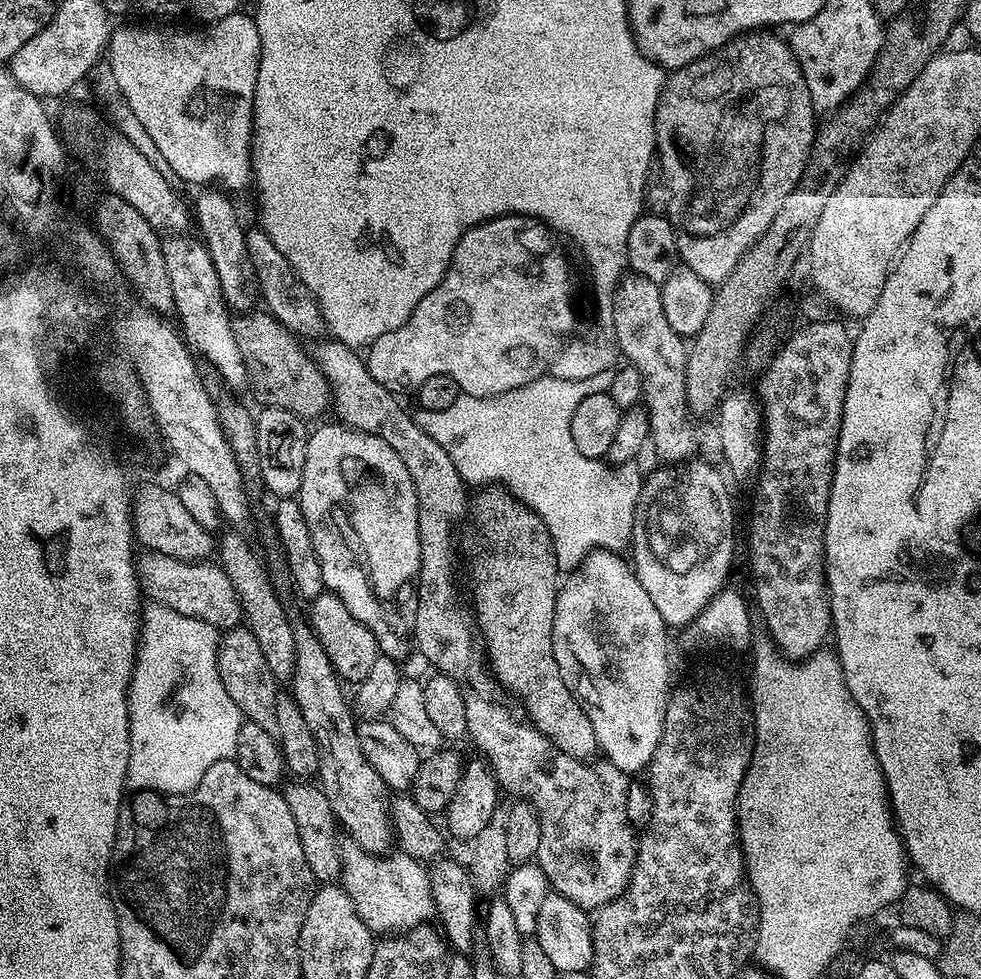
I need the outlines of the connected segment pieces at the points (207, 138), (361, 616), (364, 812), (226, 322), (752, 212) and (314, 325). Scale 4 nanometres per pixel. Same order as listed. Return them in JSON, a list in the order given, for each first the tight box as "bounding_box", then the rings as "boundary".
[{"bounding_box":[106,10,260,188],"boundary":[[[238,10],[234,14],[230,14],[226,18],[222,18],[217,24],[209,24],[207,26],[197,27],[196,32],[167,32],[167,27],[156,26],[160,28],[119,28],[117,27],[113,31],[112,35],[108,37],[108,47],[106,49],[106,63],[112,68],[114,78],[117,79],[117,90],[122,97],[123,103],[128,106],[130,110],[134,112],[135,117],[142,122],[143,129],[150,134],[152,141],[158,146],[160,153],[166,158],[167,162],[170,162],[170,167],[178,174],[178,177],[183,181],[185,185],[188,184],[204,184],[200,186],[222,186],[218,184],[225,184],[228,188],[244,188],[253,183],[254,177],[252,174],[252,138],[254,135],[254,125],[252,122],[252,115],[254,114],[254,90],[256,89],[256,79],[258,78],[258,66],[260,65],[260,39],[258,38],[258,26],[255,19],[251,15],[248,16],[244,13],[244,10]]]},{"bounding_box":[298,422,420,662],"boundary":[[[339,422],[331,423],[322,425],[308,437],[306,466],[302,466],[302,486],[298,493],[302,514],[306,514],[310,538],[314,538],[314,554],[322,562],[325,589],[342,598],[346,610],[372,631],[383,655],[400,662],[414,644],[416,585],[413,581],[420,575],[418,498],[414,494],[414,482],[410,482],[410,470],[402,466],[402,458],[382,438]]]},{"bounding_box":[290,626,394,857],"boundary":[[[302,626],[296,628],[296,666],[295,672],[292,675],[290,681],[290,695],[293,700],[296,701],[298,710],[302,710],[302,718],[306,718],[306,726],[310,726],[310,734],[314,734],[314,742],[318,742],[318,766],[320,767],[318,773],[318,786],[326,794],[326,798],[330,802],[330,810],[334,810],[336,815],[337,825],[346,833],[348,836],[357,844],[359,851],[361,853],[383,857],[385,854],[391,853],[394,848],[394,827],[392,824],[392,805],[390,803],[390,789],[386,786],[386,782],[382,782],[382,778],[378,778],[378,773],[374,770],[374,766],[370,766],[370,762],[366,762],[366,754],[362,754],[362,742],[358,742],[358,734],[356,733],[356,726],[358,723],[357,717],[352,717],[352,712],[354,713],[353,705],[344,698],[344,690],[342,687],[342,682],[337,675],[335,669],[332,668],[332,663],[330,662],[328,655],[325,654],[319,641],[312,635],[309,629],[304,629]]]},{"bounding_box":[164,243,248,387],"boundary":[[[195,243],[189,248],[168,246],[164,250],[166,274],[170,274],[170,290],[174,290],[175,315],[180,316],[179,331],[193,353],[205,365],[208,363],[230,387],[247,385],[248,371],[238,350],[233,317],[224,302],[222,286],[218,286],[218,270],[214,270],[214,262],[210,262],[210,254],[203,243]]]},{"bounding_box":[656,34,814,286],"boundary":[[[745,34],[732,41],[731,44],[725,44],[723,48],[712,53],[711,56],[704,56],[701,60],[694,61],[693,64],[687,64],[685,68],[677,68],[664,81],[664,88],[660,92],[660,101],[656,107],[656,156],[658,157],[658,168],[664,171],[662,177],[663,183],[668,189],[668,211],[666,213],[669,222],[674,226],[676,231],[676,250],[678,260],[681,265],[690,270],[694,270],[694,274],[698,274],[698,278],[713,286],[720,285],[729,274],[734,270],[734,266],[738,266],[738,262],[742,258],[742,254],[746,254],[746,250],[750,250],[750,246],[754,246],[754,242],[758,242],[758,238],[762,238],[762,234],[766,234],[766,230],[770,226],[770,222],[774,222],[778,210],[782,210],[782,202],[786,202],[786,194],[790,194],[790,190],[794,190],[794,186],[798,186],[798,182],[804,176],[806,170],[806,154],[810,143],[810,134],[812,133],[812,122],[814,119],[814,109],[810,102],[810,90],[806,90],[806,78],[802,78],[802,70],[796,61],[796,55],[792,53],[791,47],[787,43],[784,44],[778,37],[772,36],[776,34]]]},{"bounding_box":[248,230,325,338],"boundary":[[[263,230],[248,232],[248,253],[250,262],[254,262],[254,274],[260,283],[260,300],[263,307],[286,330],[290,330],[297,338],[304,336],[325,335],[324,319],[320,313],[320,307],[316,305],[316,299],[310,294],[308,287],[296,276],[296,271],[282,258],[282,250],[270,242],[270,238]]]}]

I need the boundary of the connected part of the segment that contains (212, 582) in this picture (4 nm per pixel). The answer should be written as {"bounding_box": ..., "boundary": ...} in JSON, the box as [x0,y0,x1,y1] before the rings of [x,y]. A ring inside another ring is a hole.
{"bounding_box":[138,552,241,630],"boundary":[[[148,552],[145,557],[139,561],[138,571],[143,595],[151,603],[186,614],[186,618],[198,618],[218,630],[232,630],[241,623],[240,598],[219,563],[185,562],[157,552]]]}

